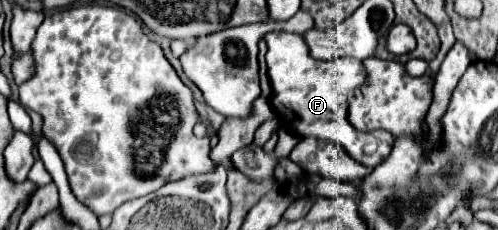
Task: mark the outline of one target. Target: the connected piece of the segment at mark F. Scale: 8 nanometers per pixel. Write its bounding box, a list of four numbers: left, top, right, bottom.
[265,32,393,168]

